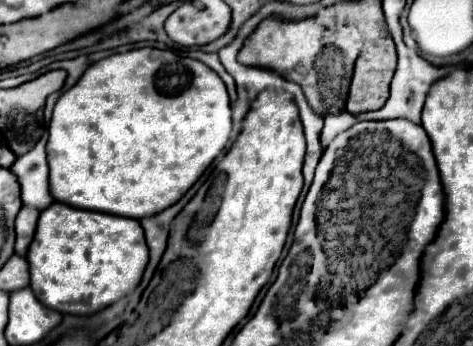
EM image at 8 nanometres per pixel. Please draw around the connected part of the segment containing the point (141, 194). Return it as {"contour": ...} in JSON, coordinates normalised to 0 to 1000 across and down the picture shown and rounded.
{"contour":[[[296,139],[228,162],[195,185],[173,231],[140,260],[114,306],[97,422],[106,555],[118,578],[161,601],[211,607],[288,636],[317,624],[321,613],[372,590],[397,543],[406,543],[478,422],[486,376],[490,335],[478,249],[461,214],[444,208],[423,173],[334,139]]]}

